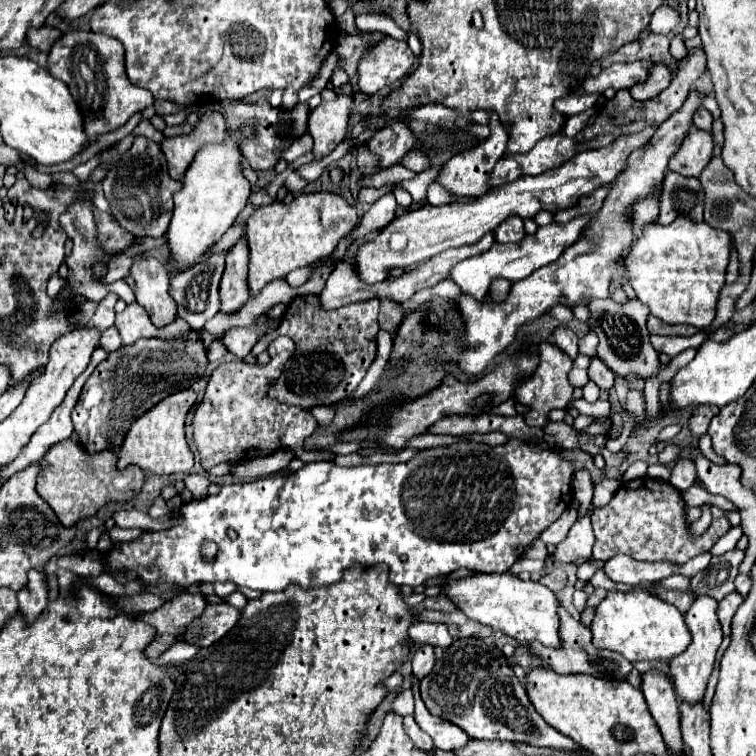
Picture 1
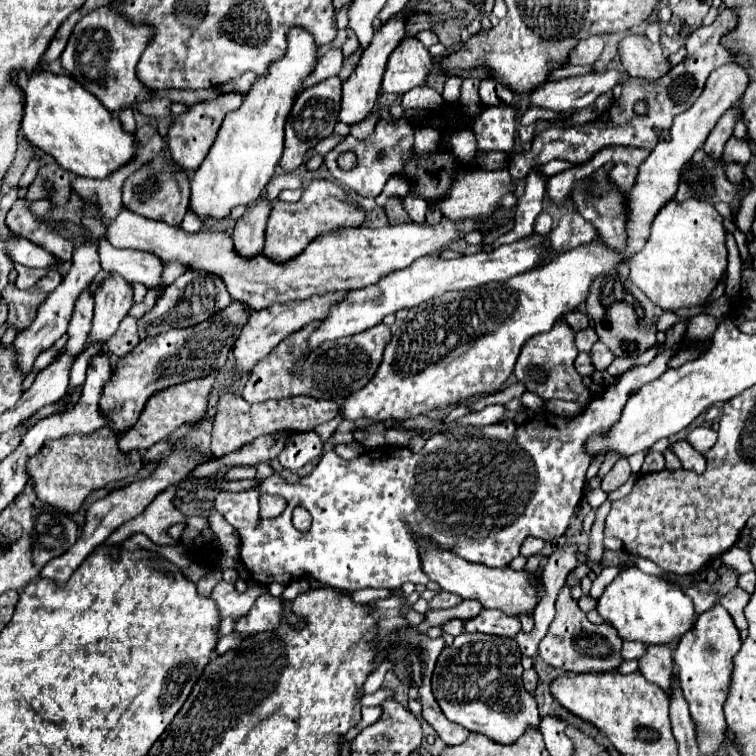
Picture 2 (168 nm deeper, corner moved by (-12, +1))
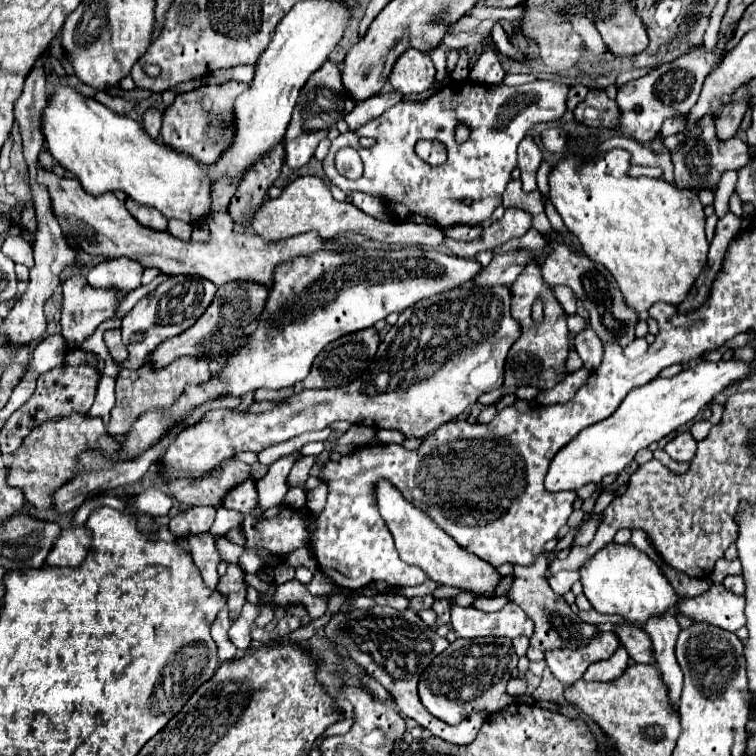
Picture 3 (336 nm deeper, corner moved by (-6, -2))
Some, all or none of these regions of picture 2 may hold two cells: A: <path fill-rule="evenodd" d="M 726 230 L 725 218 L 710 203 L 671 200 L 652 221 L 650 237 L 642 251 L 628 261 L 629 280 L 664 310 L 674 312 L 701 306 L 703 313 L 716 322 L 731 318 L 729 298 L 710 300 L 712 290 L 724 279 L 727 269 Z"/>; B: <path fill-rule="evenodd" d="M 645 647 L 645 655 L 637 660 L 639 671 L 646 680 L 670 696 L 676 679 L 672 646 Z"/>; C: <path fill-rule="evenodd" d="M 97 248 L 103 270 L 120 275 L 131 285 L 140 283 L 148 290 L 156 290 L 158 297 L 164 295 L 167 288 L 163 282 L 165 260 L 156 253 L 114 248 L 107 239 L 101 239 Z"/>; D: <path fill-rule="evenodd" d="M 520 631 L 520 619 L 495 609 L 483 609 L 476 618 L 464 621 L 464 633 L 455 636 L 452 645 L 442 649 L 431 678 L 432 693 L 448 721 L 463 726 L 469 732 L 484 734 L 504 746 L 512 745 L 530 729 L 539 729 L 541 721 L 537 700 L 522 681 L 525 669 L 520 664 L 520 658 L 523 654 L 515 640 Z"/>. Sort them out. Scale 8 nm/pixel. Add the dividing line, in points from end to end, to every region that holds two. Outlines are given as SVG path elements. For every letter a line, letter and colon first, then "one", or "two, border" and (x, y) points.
A: one
B: one
C: one
D: two, border (464, 632), (482, 632), (514, 638)

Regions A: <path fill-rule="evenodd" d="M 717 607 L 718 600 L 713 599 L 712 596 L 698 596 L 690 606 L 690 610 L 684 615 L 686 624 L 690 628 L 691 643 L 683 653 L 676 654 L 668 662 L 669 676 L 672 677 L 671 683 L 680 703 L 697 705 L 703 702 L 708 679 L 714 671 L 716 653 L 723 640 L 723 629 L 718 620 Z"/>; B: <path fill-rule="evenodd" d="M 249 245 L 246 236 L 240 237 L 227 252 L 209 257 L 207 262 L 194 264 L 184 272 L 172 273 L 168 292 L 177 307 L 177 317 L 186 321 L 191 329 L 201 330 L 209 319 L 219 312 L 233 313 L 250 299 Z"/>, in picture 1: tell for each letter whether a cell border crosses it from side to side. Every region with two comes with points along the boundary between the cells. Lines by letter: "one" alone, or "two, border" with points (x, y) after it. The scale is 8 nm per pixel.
A: one
B: two, border (226, 252), (218, 288), (219, 311)

